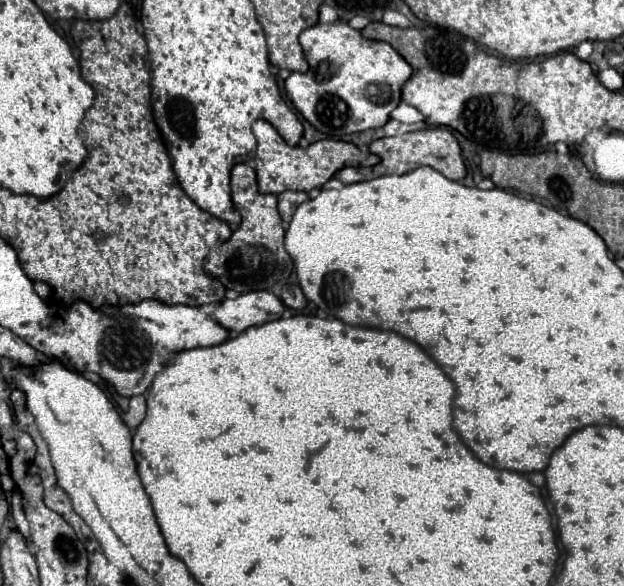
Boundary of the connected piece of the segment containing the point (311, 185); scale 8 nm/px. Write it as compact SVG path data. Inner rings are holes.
M256 120L252 126L252 132L258 140L254 164L256 164L256 176L258 176L258 188L262 194L282 194L286 190L296 192L310 192L320 190L328 180L334 178L334 174L346 166L376 166L380 162L374 154L364 154L356 144L340 142L340 140L320 140L310 144L308 148L300 146L288 146L284 138L274 130L274 126L266 120Z

